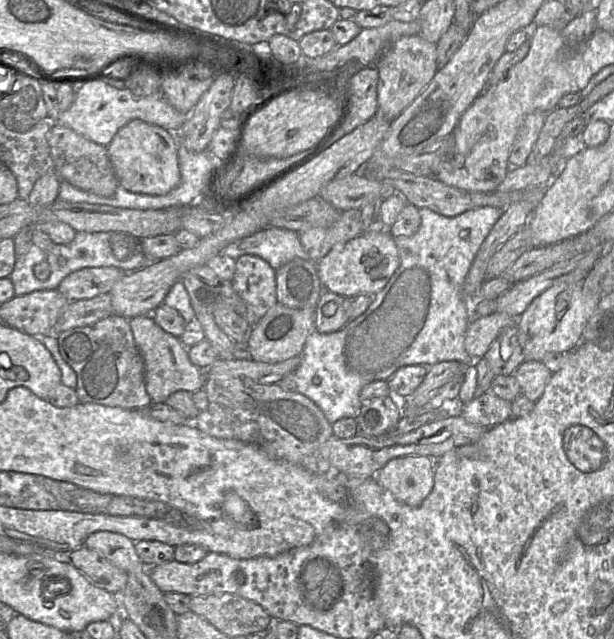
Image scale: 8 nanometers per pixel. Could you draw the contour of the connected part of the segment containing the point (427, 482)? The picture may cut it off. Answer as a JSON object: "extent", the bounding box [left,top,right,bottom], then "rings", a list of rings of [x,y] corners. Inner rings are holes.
{"extent":[376,455,436,507],"rings":[[[423,455],[393,458],[376,479],[396,500],[418,507],[433,489],[435,463],[436,460]]]}

